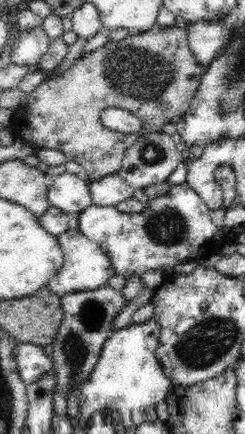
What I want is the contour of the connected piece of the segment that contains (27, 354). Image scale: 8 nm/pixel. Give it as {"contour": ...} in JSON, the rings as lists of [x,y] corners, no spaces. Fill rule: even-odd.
{"contour":[[[19,343],[16,346],[16,361],[19,376],[26,385],[37,381],[53,368],[53,362],[45,355],[43,347],[33,343]]]}

